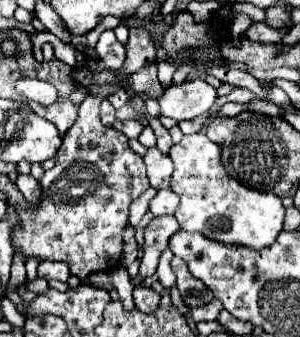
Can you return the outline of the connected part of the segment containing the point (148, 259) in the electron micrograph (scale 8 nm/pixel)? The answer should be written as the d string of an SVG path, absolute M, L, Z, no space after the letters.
M153 217L151 223L145 227L145 243L143 243L143 259L141 259L141 269L139 277L131 279L133 285L139 285L143 277L149 277L157 269L157 261L161 251L169 245L171 235L179 229L179 223L175 217Z

